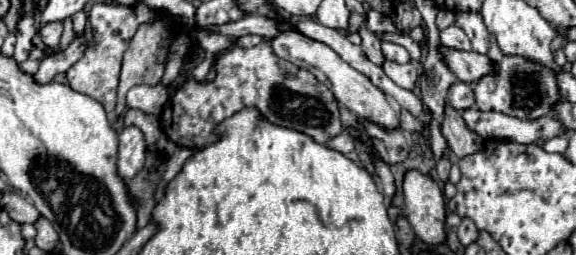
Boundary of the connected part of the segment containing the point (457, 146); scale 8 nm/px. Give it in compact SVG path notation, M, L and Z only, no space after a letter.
M451 105L445 107L445 115L443 115L443 123L441 123L441 133L447 139L451 151L455 153L455 157L459 157L459 159L483 149L483 139L479 135L475 135L465 125L465 121L461 117L461 111L453 109Z

